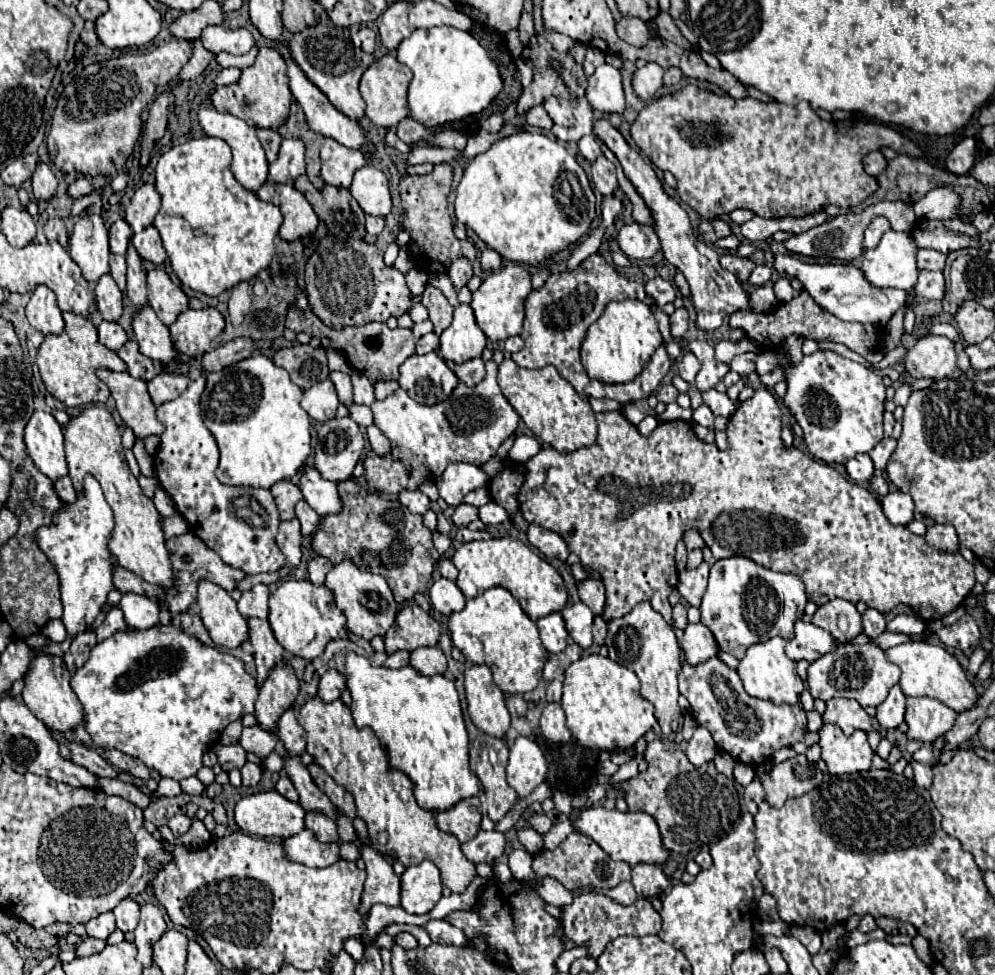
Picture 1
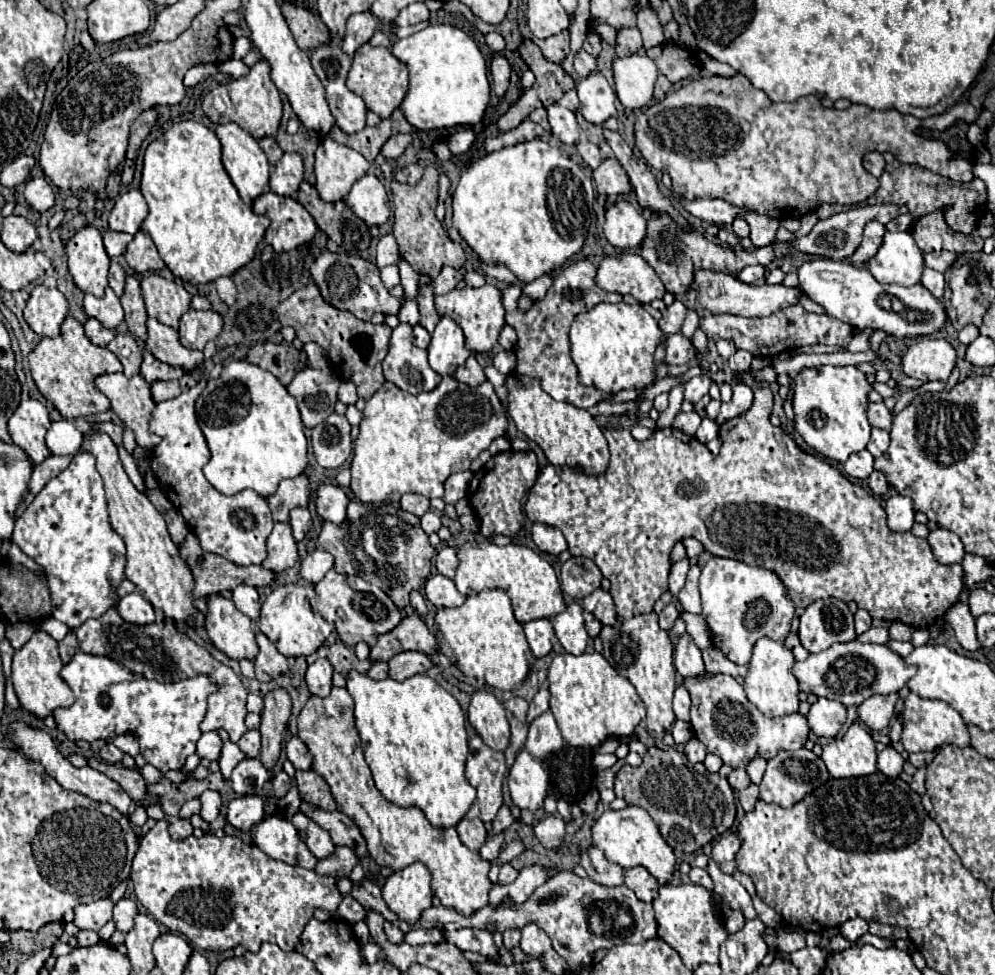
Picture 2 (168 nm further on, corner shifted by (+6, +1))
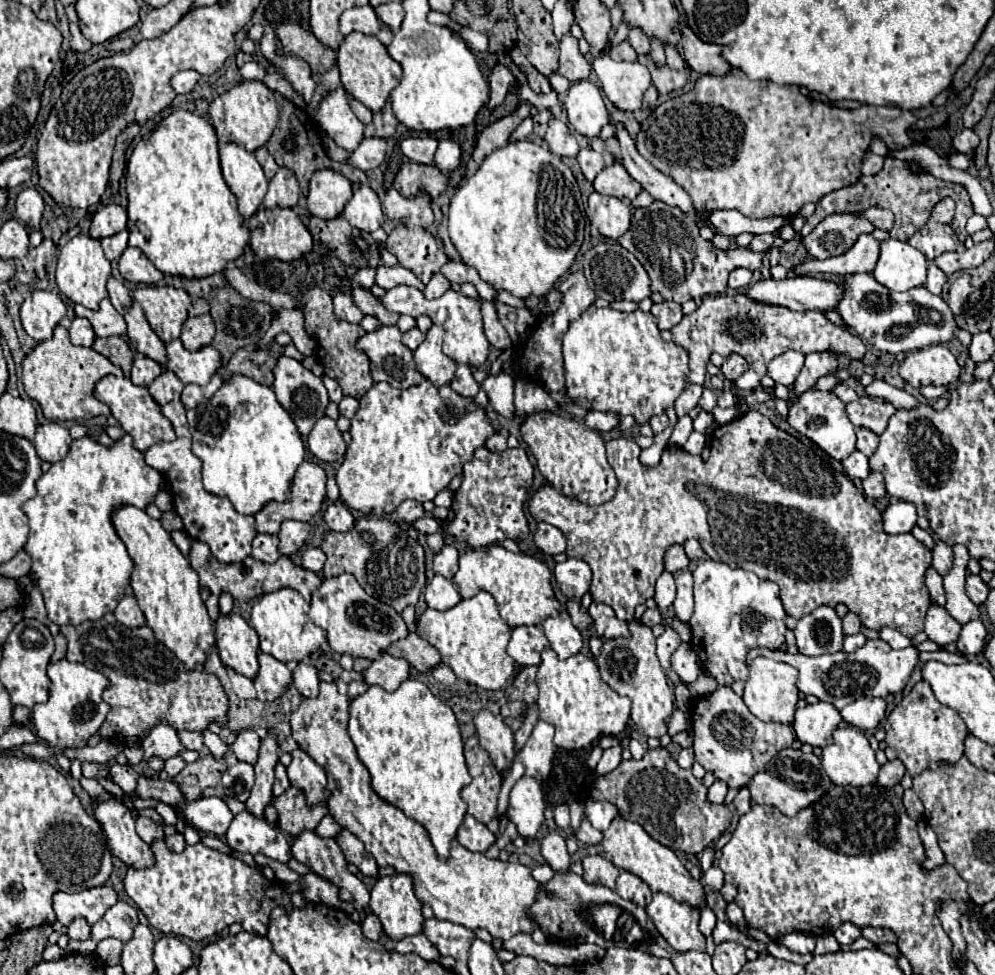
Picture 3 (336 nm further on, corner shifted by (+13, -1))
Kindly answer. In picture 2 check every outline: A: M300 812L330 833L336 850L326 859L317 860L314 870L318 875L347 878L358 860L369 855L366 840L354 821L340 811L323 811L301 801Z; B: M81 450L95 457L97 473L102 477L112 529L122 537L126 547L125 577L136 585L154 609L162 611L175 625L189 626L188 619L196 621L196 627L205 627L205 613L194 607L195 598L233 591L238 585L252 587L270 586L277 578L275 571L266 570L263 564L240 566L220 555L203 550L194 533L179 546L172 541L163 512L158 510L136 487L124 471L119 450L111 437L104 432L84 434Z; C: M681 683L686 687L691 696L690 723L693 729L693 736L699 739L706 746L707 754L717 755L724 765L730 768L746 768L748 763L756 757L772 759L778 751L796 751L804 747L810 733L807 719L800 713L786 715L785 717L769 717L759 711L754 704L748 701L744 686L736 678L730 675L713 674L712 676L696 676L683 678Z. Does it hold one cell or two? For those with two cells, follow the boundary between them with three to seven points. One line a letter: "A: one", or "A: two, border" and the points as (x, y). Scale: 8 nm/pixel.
A: two, border (337, 846), (348, 846), (359, 858)
B: two, border (179, 546), (179, 555), (188, 565), (194, 579), (192, 593), (195, 597)
C: one

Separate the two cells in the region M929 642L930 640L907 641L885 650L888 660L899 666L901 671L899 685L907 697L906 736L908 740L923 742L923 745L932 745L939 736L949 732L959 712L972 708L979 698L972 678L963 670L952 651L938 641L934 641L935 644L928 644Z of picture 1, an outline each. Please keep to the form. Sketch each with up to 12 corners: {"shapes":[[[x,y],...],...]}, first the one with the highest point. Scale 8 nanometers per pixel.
{"shapes":[[[938,641],[885,650],[906,697],[955,712],[979,698],[972,678]],[[928,696],[907,697],[908,740],[932,745],[959,712]]]}

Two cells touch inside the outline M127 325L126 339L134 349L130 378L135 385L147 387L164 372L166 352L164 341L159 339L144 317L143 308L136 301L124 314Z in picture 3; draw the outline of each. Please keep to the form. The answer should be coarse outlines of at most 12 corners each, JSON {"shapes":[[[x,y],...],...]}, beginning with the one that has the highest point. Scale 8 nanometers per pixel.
{"shapes":[[[136,301],[127,308],[125,337],[134,351],[164,366],[164,341]],[[135,352],[130,378],[147,387],[163,374],[164,366]]]}

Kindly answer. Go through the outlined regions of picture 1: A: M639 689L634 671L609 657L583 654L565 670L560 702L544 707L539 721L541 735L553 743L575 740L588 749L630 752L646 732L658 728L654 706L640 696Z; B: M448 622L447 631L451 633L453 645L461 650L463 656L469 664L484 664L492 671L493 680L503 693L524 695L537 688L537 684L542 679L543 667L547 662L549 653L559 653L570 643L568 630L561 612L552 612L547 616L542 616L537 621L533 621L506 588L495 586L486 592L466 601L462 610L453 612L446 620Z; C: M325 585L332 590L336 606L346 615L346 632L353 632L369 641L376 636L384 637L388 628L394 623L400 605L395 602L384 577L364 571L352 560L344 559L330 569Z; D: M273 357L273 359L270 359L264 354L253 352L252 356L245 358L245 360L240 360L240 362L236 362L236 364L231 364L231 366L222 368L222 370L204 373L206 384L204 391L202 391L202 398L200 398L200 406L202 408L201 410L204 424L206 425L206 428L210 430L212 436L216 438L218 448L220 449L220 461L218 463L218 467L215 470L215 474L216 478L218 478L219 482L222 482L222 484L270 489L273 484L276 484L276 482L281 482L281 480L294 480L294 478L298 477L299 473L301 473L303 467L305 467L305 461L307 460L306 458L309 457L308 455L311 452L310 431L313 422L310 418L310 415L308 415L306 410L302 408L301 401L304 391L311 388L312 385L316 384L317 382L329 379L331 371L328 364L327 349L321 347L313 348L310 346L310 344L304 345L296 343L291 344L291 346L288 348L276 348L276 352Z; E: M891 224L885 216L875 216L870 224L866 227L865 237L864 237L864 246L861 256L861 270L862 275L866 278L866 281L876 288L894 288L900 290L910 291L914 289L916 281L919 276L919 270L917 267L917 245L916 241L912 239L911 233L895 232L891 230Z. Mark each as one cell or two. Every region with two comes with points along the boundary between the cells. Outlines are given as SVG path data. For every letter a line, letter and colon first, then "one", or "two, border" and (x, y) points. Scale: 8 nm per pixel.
A: two, border (560, 702), (559, 704), (565, 716), (565, 725), (573, 739)
B: two, border (536, 621), (538, 637), (548, 653)
C: one
D: two, border (272, 360), (289, 375), (303, 391)
E: two, border (890, 229), (881, 237), (878, 243), (873, 247), (865, 249)

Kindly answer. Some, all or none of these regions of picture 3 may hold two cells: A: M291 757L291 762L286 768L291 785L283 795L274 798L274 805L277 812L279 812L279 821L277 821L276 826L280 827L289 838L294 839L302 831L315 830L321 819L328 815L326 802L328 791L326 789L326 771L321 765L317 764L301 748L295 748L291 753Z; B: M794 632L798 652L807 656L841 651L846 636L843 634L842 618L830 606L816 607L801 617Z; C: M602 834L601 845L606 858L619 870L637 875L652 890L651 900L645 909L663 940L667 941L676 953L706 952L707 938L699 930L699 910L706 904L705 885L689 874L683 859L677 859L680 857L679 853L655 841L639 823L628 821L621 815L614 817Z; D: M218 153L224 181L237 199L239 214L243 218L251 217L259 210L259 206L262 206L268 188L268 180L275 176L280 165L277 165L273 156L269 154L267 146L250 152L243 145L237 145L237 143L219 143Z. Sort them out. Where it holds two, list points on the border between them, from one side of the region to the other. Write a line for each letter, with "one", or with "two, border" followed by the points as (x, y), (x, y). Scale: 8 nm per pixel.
A: two, border (291, 785), (294, 784), (304, 794), (304, 797), (310, 804), (319, 801), (325, 802)
B: one
C: two, border (652, 892), (664, 892), (676, 900), (687, 901), (699, 908)
D: two, border (254, 152), (254, 157), (268, 179)

